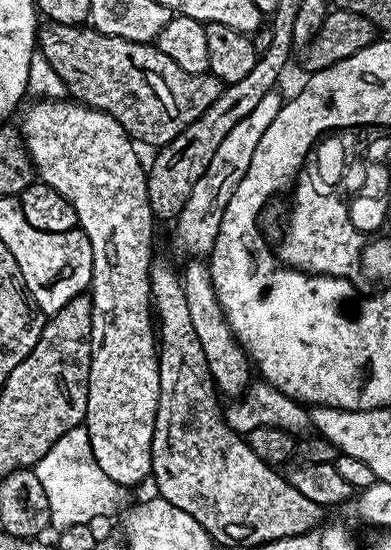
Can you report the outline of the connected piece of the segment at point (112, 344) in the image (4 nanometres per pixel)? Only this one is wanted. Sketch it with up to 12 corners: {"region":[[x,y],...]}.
{"region":[[36,101],[18,130],[92,250],[83,426],[152,474],[154,216],[111,115]]}

